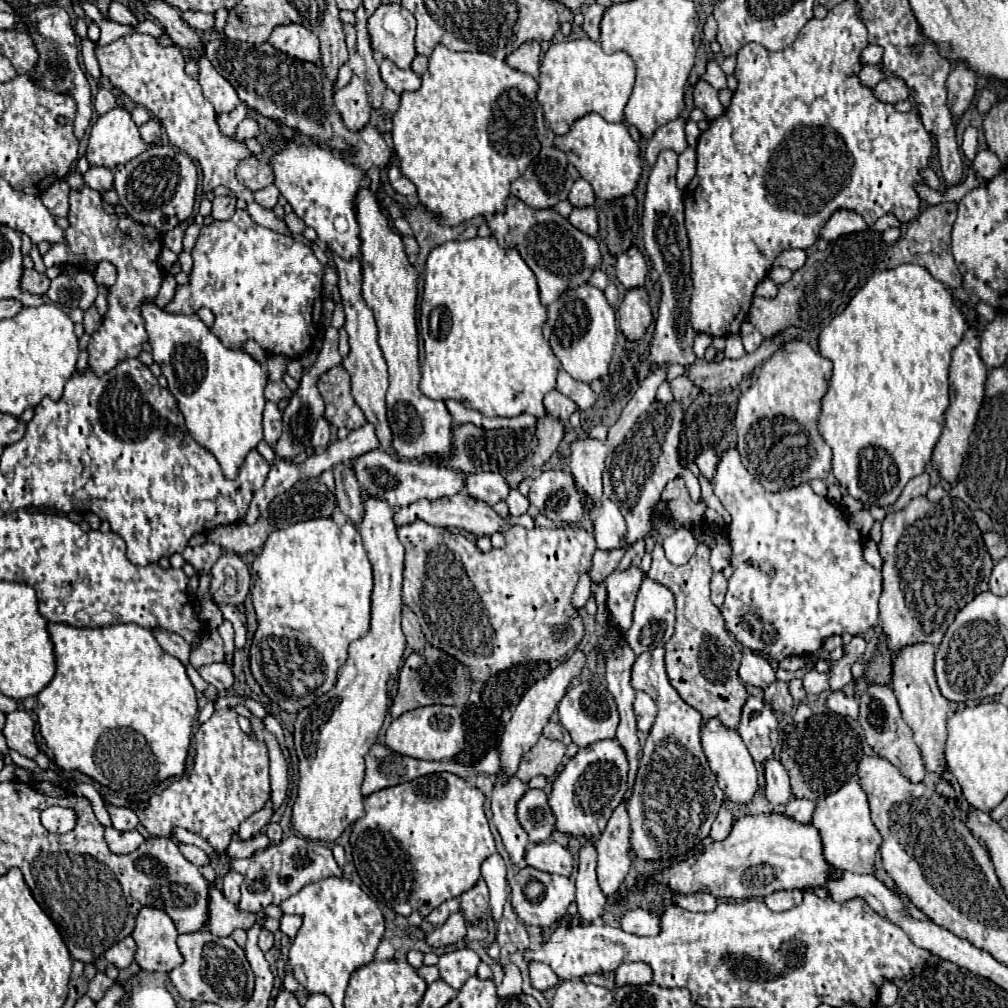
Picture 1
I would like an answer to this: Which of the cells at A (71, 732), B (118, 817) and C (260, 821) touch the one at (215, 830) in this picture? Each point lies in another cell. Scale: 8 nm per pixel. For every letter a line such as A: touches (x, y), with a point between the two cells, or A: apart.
A: touches (175, 776)
B: touches (136, 814)
C: touches (251, 814)

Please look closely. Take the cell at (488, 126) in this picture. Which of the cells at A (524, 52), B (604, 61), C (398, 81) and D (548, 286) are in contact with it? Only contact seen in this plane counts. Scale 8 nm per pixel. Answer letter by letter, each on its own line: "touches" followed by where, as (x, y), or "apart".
A: touches (520, 70)
B: touches (537, 92)
C: touches (414, 90)
D: touches (503, 208)

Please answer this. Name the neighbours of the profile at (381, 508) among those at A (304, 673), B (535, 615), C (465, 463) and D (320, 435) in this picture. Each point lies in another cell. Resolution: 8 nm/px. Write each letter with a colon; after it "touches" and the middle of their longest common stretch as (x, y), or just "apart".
A: touches (369, 620)
B: touches (403, 564)
C: apart
D: apart

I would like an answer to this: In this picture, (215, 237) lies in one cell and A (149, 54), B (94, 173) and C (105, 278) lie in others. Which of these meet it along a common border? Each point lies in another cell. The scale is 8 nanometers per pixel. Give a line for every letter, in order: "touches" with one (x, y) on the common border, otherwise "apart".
A: touches (265, 226)
B: apart
C: apart

